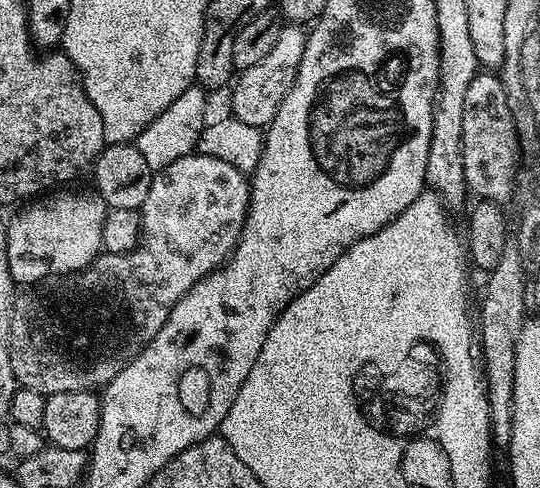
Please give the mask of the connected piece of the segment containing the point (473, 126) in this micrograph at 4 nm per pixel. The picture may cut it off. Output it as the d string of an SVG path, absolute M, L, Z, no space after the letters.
M477 73L466 89L466 109L462 109L462 165L469 192L480 199L505 201L516 191L516 174L520 171L520 143L522 136L516 129L514 103L496 73Z

